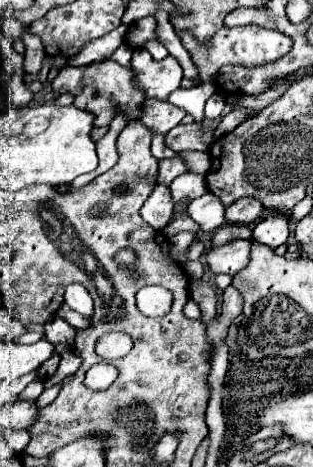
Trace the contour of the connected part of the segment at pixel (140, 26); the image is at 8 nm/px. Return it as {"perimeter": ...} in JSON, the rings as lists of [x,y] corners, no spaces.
{"perimeter":[[[143,17],[143,19],[139,19],[139,21],[135,21],[135,23],[131,23],[129,25],[129,29],[127,29],[127,33],[125,33],[125,45],[129,47],[129,49],[143,49],[143,45],[147,43],[147,41],[153,41],[153,39],[157,39],[157,21],[155,21],[155,17]]]}

